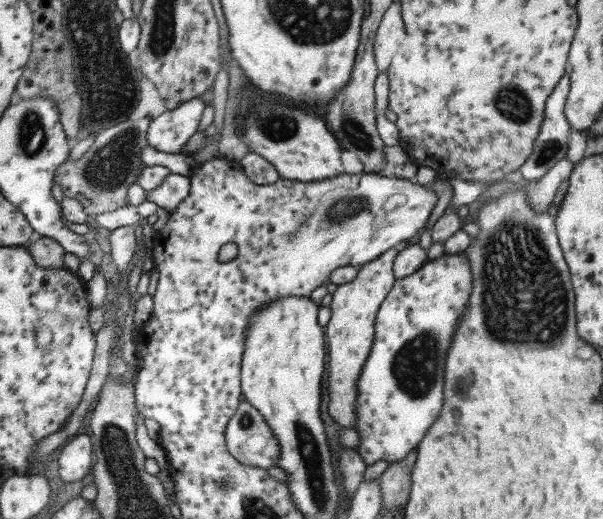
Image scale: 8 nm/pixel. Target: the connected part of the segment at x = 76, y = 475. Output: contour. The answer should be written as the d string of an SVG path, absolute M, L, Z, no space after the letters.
M75 436L61 450L57 462L60 478L64 481L76 482L88 476L95 465L92 436Z

